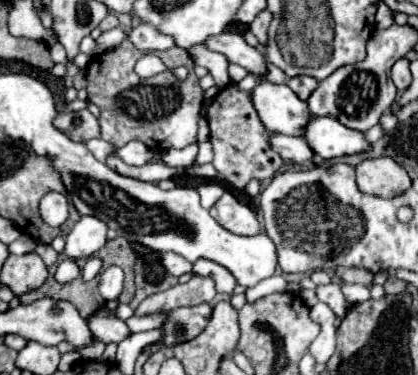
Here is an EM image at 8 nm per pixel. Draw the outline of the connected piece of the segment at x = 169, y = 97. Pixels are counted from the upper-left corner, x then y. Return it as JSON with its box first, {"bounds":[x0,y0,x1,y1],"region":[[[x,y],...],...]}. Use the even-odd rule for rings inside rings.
{"bounds":[85,36,203,152],"region":[[[125,36],[125,40],[117,48],[103,52],[89,62],[85,70],[87,100],[101,110],[101,138],[115,146],[125,146],[131,140],[141,140],[153,152],[185,148],[197,142],[197,122],[203,106],[203,90],[199,86],[199,78],[193,72],[193,60],[189,52],[177,46],[163,52],[155,52],[167,68],[165,72],[147,80],[139,78],[133,70],[135,62],[143,54],[145,52],[137,50],[129,42],[129,36]],[[179,66],[185,66],[189,70],[187,80],[183,82],[173,74],[173,70]]]}

